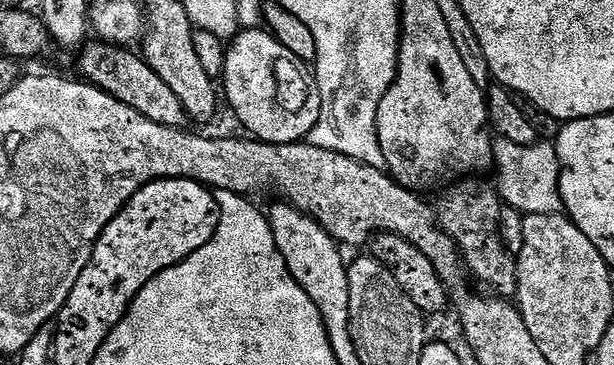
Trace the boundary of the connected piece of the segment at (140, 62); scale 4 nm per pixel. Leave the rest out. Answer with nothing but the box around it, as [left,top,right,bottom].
[79,41,189,129]

